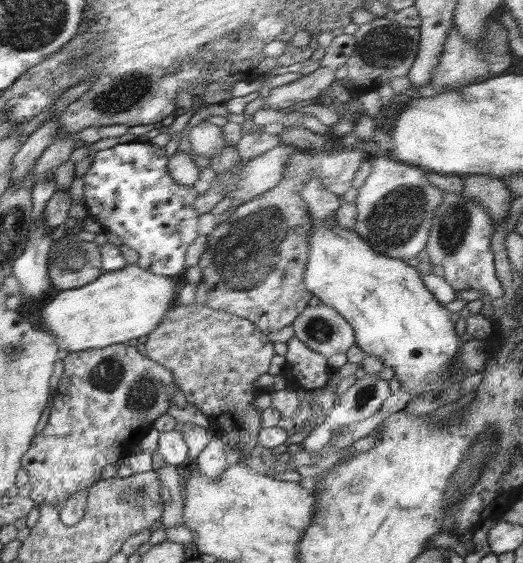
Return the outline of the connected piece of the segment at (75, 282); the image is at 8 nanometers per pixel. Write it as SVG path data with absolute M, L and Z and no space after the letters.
M69 231L54 240L49 251L49 278L60 290L76 289L92 284L102 273L100 240L82 241Z

